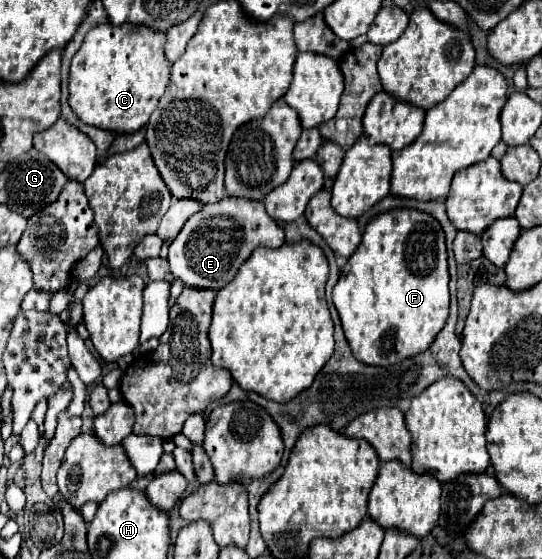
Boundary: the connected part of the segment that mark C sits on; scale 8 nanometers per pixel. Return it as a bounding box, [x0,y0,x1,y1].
[68,23,170,135]

